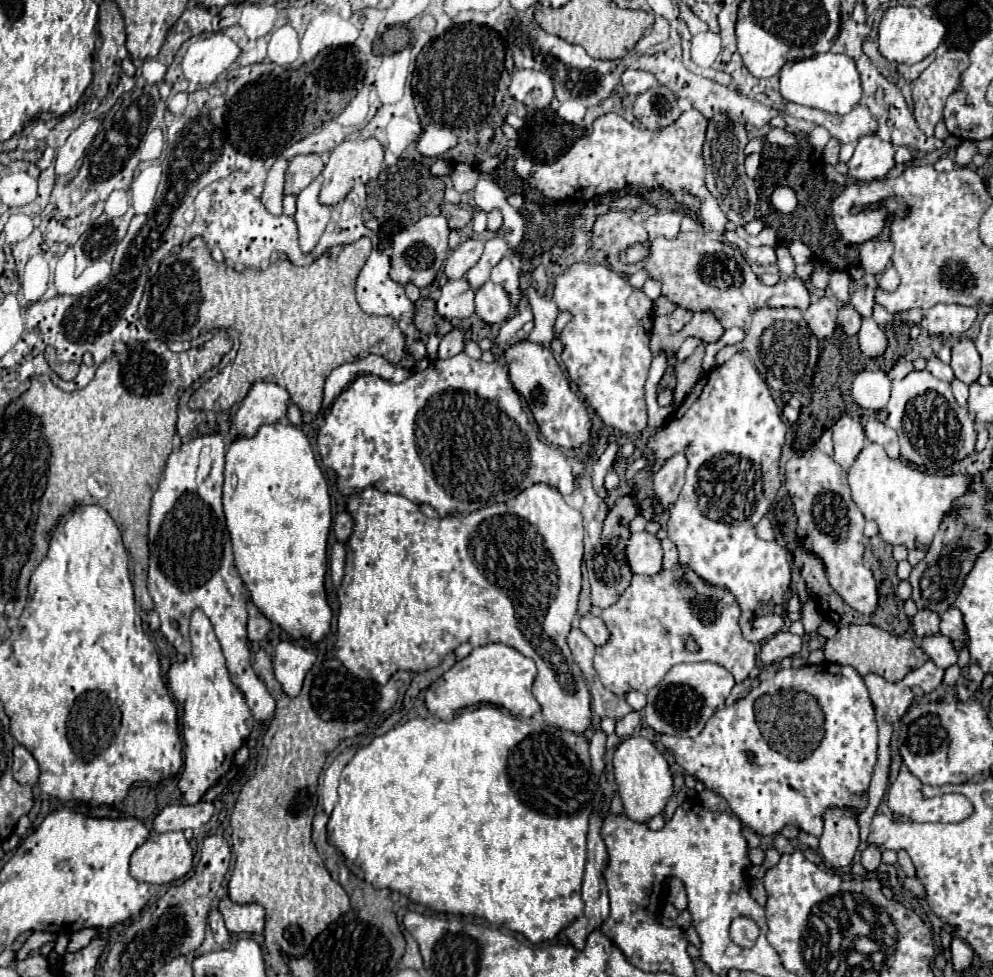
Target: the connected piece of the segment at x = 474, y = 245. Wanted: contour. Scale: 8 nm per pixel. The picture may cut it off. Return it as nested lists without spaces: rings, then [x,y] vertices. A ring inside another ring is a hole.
[[[466,240],[462,242],[458,248],[454,248],[446,260],[444,266],[444,274],[450,280],[458,280],[464,278],[466,272],[480,260],[480,254],[484,250],[484,242],[482,240]]]

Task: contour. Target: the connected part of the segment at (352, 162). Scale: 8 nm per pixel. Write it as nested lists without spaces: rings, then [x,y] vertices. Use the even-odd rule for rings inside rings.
[[[366,138],[366,140],[354,140],[354,142],[342,142],[338,144],[332,152],[330,158],[322,170],[324,182],[320,190],[320,202],[326,206],[334,206],[346,198],[346,194],[352,190],[356,182],[368,182],[376,180],[384,162],[384,148],[376,138]]]

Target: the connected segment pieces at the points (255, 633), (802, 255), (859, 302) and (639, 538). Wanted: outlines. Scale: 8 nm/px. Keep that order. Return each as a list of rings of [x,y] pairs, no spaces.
[[[248,602],[248,640],[250,642],[260,642],[268,636],[268,632],[272,630],[272,622],[260,614],[260,610]]]
[[[792,242],[788,246],[788,250],[790,250],[790,254],[792,254],[792,258],[794,258],[796,264],[806,264],[808,260],[812,260],[810,248],[806,244],[802,244],[802,242]]]
[[[865,287],[854,292],[850,299],[850,304],[861,317],[870,317],[873,312],[875,289]]]
[[[632,534],[626,546],[628,564],[634,574],[656,574],[662,570],[662,546],[654,534]]]

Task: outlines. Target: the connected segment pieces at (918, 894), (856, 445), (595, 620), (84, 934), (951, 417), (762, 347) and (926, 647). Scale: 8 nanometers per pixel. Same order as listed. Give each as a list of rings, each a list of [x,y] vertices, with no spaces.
[[[916,876],[907,877],[903,882],[903,887],[918,899],[923,899],[926,896],[925,888]]]
[[[842,416],[834,426],[834,454],[832,458],[848,470],[860,450],[866,446],[866,436],[864,436],[864,426],[850,416]]]
[[[594,614],[582,616],[578,628],[580,628],[596,646],[602,646],[602,644],[608,640],[608,628],[606,628],[604,622],[602,622],[598,616],[594,616]]]
[[[84,928],[84,930],[78,930],[78,932],[72,933],[69,937],[70,942],[67,950],[69,952],[80,950],[80,948],[86,946],[94,936],[96,936],[96,930],[94,930],[94,928]]]
[[[928,370],[910,372],[906,378],[894,380],[886,412],[884,424],[898,432],[902,458],[926,468],[930,474],[944,472],[954,462],[960,462],[974,452],[976,432],[968,410],[958,406],[950,384],[934,378]]]
[[[768,308],[768,310],[756,310],[750,332],[742,342],[734,346],[724,346],[716,354],[716,366],[724,364],[736,352],[744,352],[754,360],[758,372],[766,378],[768,386],[774,392],[798,392],[810,384],[820,348],[818,348],[818,340],[808,330],[808,324],[804,322],[800,310]]]
[[[934,634],[934,636],[924,636],[920,648],[936,662],[936,666],[948,668],[948,666],[956,664],[956,660],[958,660],[958,652],[954,650],[952,642],[954,640],[944,634]]]

